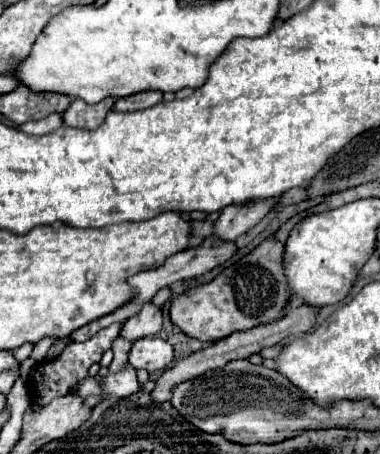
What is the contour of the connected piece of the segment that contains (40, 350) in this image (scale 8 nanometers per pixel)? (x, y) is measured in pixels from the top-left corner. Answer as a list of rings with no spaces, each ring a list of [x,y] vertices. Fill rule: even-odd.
[[[44,338],[44,340],[40,340],[38,344],[34,344],[34,350],[32,350],[30,358],[32,358],[34,362],[42,362],[42,360],[46,358],[46,352],[48,352],[48,348],[50,348],[54,342],[56,342],[54,338]]]

